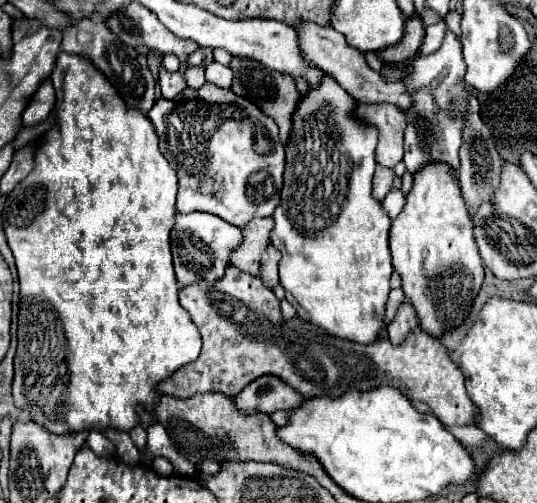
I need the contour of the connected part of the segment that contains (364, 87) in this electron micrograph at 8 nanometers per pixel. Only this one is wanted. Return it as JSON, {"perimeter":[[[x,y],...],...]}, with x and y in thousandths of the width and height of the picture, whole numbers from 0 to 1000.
{"perimeter":[[[559,46],[551,54],[555,74],[559,74],[559,93],[562,105],[577,113],[581,125],[588,125],[596,137],[603,137],[611,149],[618,149],[663,201],[674,205],[700,205],[700,201],[719,201],[734,205],[741,213],[764,213],[764,189],[756,189],[756,177],[749,173],[749,161],[737,165],[719,165],[700,141],[685,133],[678,121],[678,109],[663,97],[652,93],[644,74],[618,54],[596,54],[585,46]]]}

